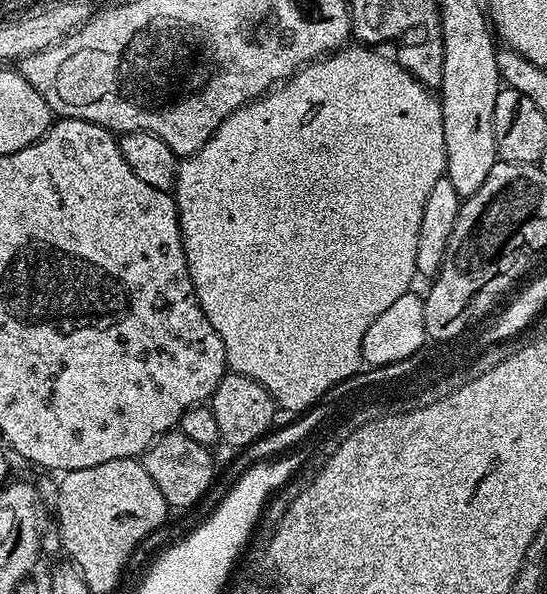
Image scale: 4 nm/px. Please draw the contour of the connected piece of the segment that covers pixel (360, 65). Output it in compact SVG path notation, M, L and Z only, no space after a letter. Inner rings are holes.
M349 44L344 48L304 66L299 73L285 79L260 98L246 102L231 112L197 154L180 159L177 167L175 197L177 219L181 225L181 243L185 263L190 271L195 296L211 320L211 328L219 332L225 349L226 367L259 384L273 397L282 411L305 412L328 390L347 381L362 369L357 363L363 336L371 323L399 296L410 293L409 277L417 274L415 248L419 223L423 221L423 204L435 188L435 180L443 177L443 143L441 140L441 103L418 78L408 74L392 57L376 54L365 44Z

